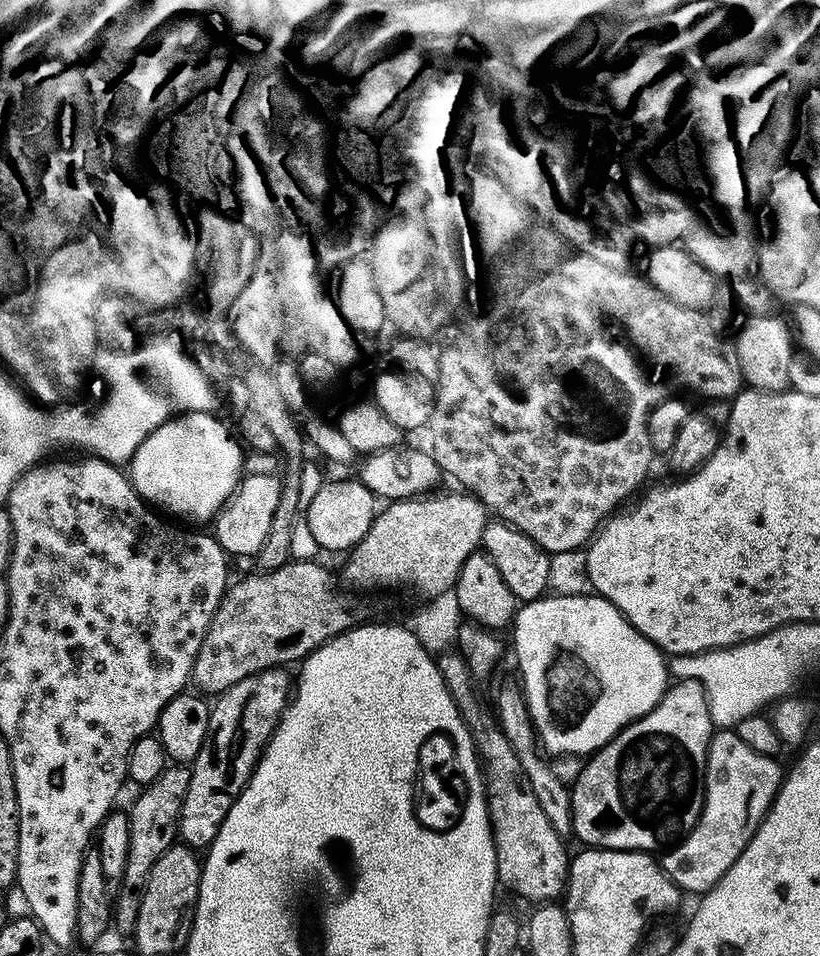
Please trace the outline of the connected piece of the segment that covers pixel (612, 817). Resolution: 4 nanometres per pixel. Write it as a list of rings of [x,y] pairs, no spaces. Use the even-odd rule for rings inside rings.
[[[676,680],[646,715],[628,724],[610,743],[587,757],[585,764],[588,765],[577,774],[576,781],[571,782],[572,832],[581,840],[581,845],[656,854],[683,840],[700,820],[704,805],[704,771],[713,731],[700,682]]]

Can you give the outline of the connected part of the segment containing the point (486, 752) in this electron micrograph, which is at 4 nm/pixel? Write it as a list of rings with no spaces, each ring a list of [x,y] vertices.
[[[448,648],[441,651],[435,661],[455,708],[471,734],[481,762],[488,818],[495,844],[497,881],[532,901],[532,904],[557,901],[565,893],[570,863],[570,854],[566,852],[563,837],[554,830],[542,811],[531,783],[500,729],[493,709],[487,701],[485,704],[482,700],[478,692],[479,683],[473,678],[460,653]]]

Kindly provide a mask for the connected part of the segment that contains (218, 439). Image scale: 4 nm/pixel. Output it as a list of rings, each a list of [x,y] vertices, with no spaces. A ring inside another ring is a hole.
[[[212,412],[181,413],[143,440],[129,460],[128,476],[147,503],[192,520],[215,519],[244,476],[243,445],[215,416]]]

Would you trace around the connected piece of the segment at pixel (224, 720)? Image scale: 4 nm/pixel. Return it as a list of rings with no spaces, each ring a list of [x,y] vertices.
[[[283,667],[267,668],[258,674],[249,676],[228,687],[226,691],[217,695],[208,714],[208,738],[198,750],[195,760],[190,767],[190,786],[186,786],[184,801],[180,807],[180,823],[178,836],[183,843],[193,850],[207,849],[208,845],[218,834],[220,823],[226,818],[226,814],[234,806],[234,802],[240,797],[240,791],[248,783],[252,771],[260,760],[260,755],[268,745],[268,740],[274,734],[281,715],[288,707],[292,696],[292,678],[288,676],[288,670]]]

